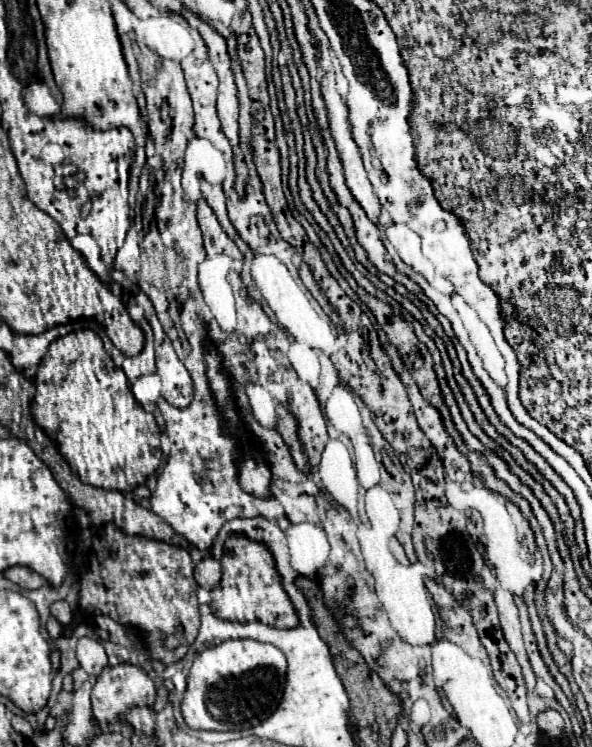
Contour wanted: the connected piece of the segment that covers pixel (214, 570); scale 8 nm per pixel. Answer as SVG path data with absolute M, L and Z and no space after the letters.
M204 556L194 568L194 578L204 590L214 590L220 584L220 562Z

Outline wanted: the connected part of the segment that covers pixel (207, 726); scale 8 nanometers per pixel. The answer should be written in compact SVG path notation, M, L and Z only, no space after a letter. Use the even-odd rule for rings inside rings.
M226 640L218 646L202 650L192 662L188 686L182 698L182 716L192 730L244 730L264 722L280 704L286 682L286 656L272 644L244 640Z

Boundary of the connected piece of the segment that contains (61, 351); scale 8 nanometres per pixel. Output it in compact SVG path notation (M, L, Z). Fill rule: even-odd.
M78 330L52 342L46 356L40 360L38 372L32 382L36 386L36 396L32 400L34 422L56 442L70 470L78 474L84 484L92 484L104 490L132 492L136 490L136 486L144 484L150 474L156 472L162 458L162 432L154 416L144 412L142 406L134 400L126 374L114 366L96 332Z

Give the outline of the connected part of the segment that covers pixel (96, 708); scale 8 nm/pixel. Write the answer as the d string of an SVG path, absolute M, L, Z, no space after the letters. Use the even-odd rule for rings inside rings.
M118 664L118 666L106 666L102 674L96 678L96 684L92 688L92 716L98 724L112 724L112 722L126 722L126 712L134 706L148 706L152 708L156 698L154 682L148 678L144 670L130 664Z

